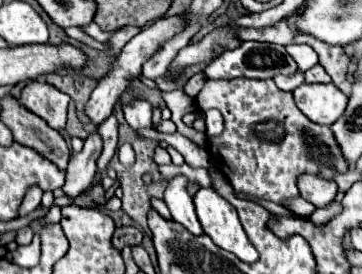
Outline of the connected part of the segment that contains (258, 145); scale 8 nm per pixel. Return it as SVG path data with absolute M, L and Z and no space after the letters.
M208 79L196 97L200 111L218 109L224 117L224 131L208 139L212 161L232 183L236 193L248 193L260 199L282 201L298 197L298 175L314 173L334 179L346 173L346 161L334 143L326 125L316 125L298 111L292 93L280 91L272 79Z

